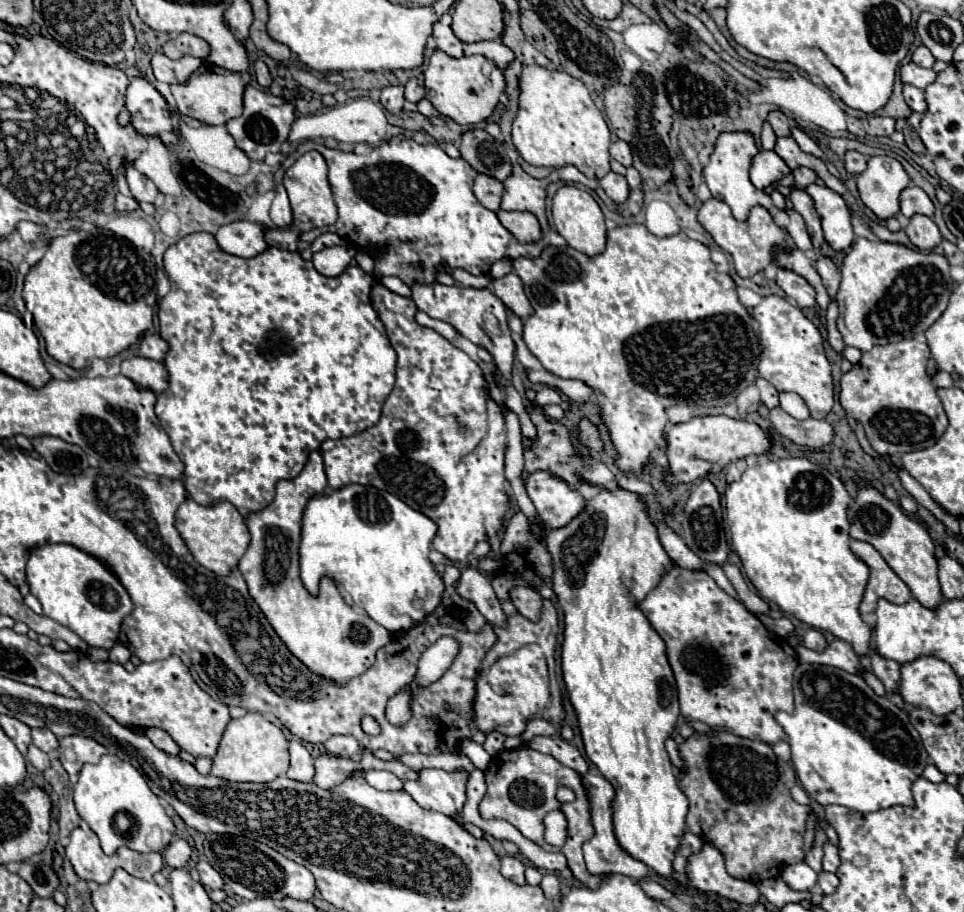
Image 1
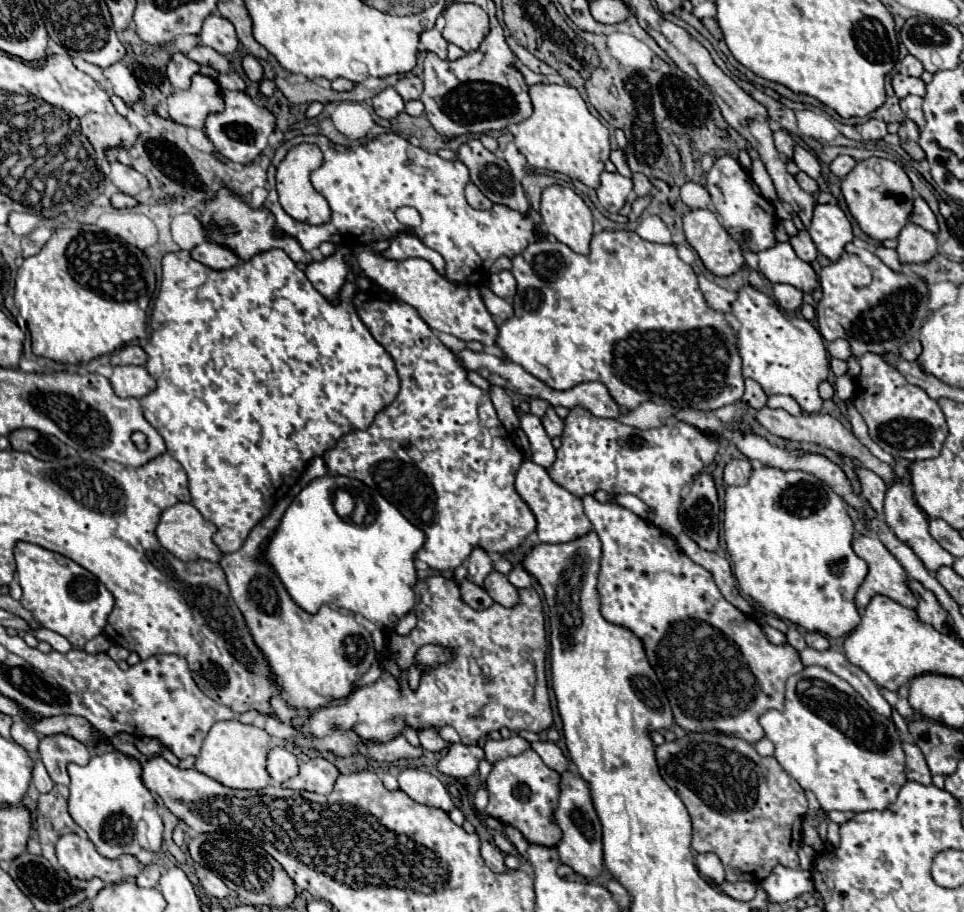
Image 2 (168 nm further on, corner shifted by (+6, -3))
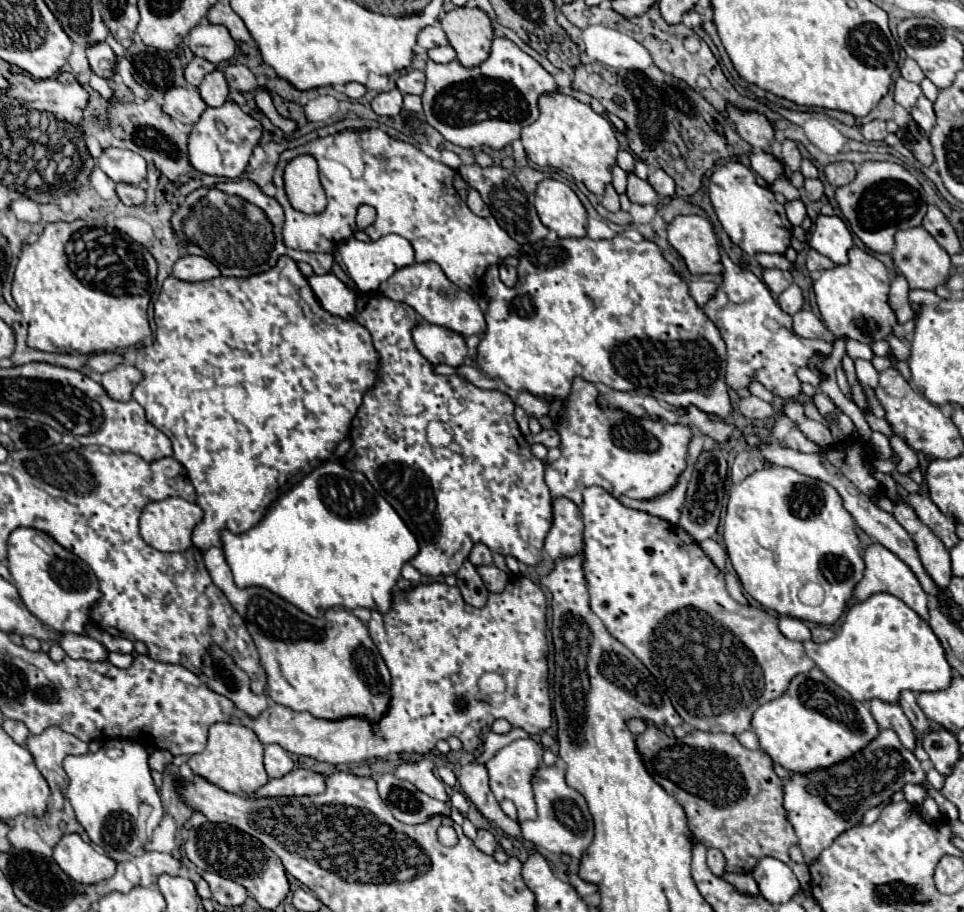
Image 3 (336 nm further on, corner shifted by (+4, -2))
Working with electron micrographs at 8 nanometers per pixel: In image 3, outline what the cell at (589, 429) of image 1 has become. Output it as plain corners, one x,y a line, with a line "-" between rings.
576,377
572,391
564,401
564,415
556,421
556,431
560,433
560,459
546,465
546,485
552,497
566,497
582,507
582,491
590,485
600,485
614,497
628,495
632,499
652,499
674,487
678,475
686,469
686,451
690,443
690,427
666,421
654,421
650,417
634,417
622,409
602,407
598,403
598,387
582,377

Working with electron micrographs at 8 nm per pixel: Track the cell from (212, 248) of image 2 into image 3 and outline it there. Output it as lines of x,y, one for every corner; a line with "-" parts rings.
196,255
182,257
172,267
172,277
186,281
186,283
198,283
198,281
214,279
218,275
220,275
220,271
218,271
218,267
214,267
214,263
210,263
210,259
196,257

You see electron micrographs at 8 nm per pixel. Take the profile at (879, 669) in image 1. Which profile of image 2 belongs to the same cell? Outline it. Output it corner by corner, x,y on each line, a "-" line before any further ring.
904,684
904,686
900,686
896,692
890,692
890,690
886,690
886,688
880,688
880,694
888,700
888,704
892,706
892,708
896,708
904,718
912,718
912,708
910,708
910,704
908,704
908,686

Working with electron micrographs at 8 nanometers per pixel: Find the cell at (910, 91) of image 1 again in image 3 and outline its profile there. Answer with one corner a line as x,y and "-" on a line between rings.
920,97
916,107
912,109
912,119
926,131
930,133
934,123
936,123
936,115
934,115
934,109
932,109
932,103
926,99
926,97

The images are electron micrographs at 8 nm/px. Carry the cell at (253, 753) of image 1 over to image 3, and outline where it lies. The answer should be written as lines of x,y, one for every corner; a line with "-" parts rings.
214,723
210,727
206,749
198,755
192,755
188,759
188,767
196,775
204,777
206,781
228,793
256,791
268,781
268,775
262,767
262,743
254,735
254,731
242,727
240,723

